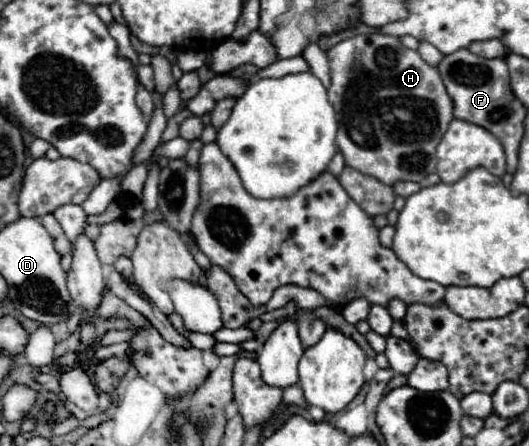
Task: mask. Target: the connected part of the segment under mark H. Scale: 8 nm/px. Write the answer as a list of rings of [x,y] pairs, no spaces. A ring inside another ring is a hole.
[[[374,33],[374,35],[356,35],[352,39],[346,39],[338,45],[334,45],[332,49],[328,49],[328,61],[330,61],[330,77],[332,77],[332,85],[328,87],[328,101],[332,103],[332,107],[336,109],[336,113],[340,115],[340,129],[338,129],[338,135],[336,135],[336,143],[338,143],[338,149],[346,161],[348,167],[368,175],[368,177],[374,177],[378,181],[382,181],[384,185],[394,185],[398,181],[422,181],[428,173],[434,173],[436,171],[436,145],[440,143],[442,135],[446,133],[450,121],[454,119],[452,115],[452,101],[446,93],[446,87],[442,85],[442,79],[440,79],[440,73],[436,67],[428,65],[420,55],[418,51],[412,51],[412,49],[406,49],[398,37],[390,37],[390,35],[380,35],[380,33]],[[354,115],[364,115],[368,117],[368,121],[364,121],[362,125],[354,127]]]

